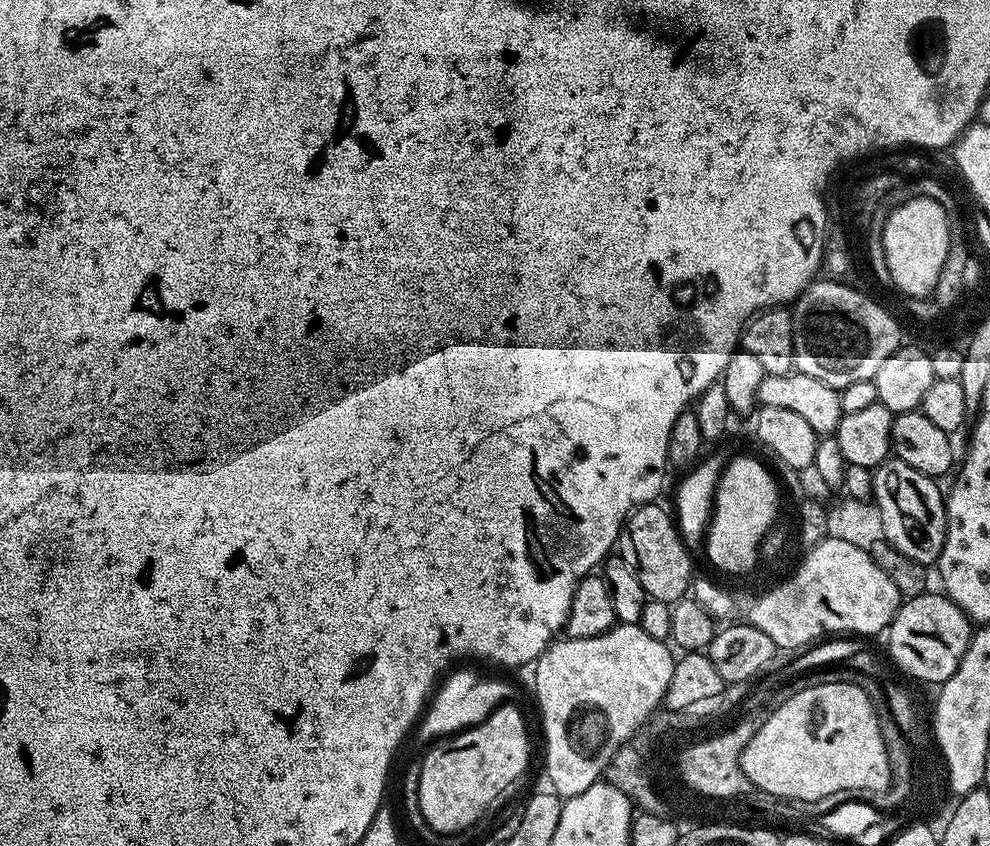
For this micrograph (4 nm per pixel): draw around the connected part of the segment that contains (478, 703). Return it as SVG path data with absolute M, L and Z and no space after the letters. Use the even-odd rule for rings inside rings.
M468 670L451 671L437 687L435 694L429 701L427 710L417 727L418 738L425 744L439 738L455 735L478 725L488 717L493 710L514 697L513 686L502 680L484 678Z

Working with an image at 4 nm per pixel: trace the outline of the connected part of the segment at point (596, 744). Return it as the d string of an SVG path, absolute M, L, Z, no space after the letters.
M621 623L594 638L560 638L545 648L534 664L536 700L544 723L544 768L552 783L551 791L557 796L582 794L582 790L597 783L615 752L627 745L632 735L663 705L666 686L670 686L670 674L674 674L676 665L671 651L665 641L652 638L639 624Z

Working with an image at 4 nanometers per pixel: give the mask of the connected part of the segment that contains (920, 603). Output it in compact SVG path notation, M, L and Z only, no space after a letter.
M927 590L918 597L905 599L886 629L888 652L893 662L906 675L933 686L945 684L954 670L958 670L974 631L968 615L947 594L937 592Z

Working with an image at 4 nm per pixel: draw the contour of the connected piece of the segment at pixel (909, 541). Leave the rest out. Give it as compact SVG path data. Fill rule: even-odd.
M895 458L883 460L872 474L872 500L880 518L883 538L906 558L925 566L939 561L948 529L946 496L936 484L939 483L933 477Z

